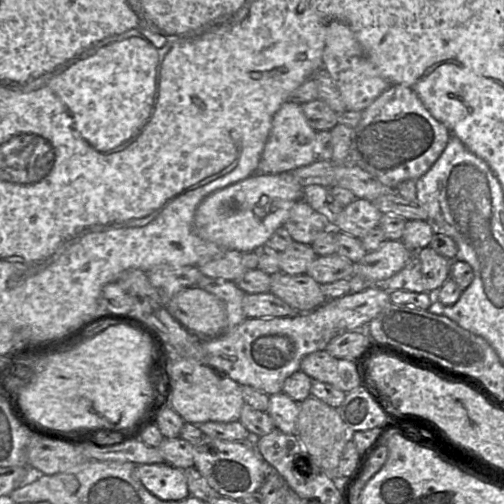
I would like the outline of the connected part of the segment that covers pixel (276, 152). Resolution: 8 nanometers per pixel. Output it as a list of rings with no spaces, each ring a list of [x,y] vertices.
[[[292,101],[284,102],[273,115],[257,173],[280,174],[317,161],[316,135],[317,131],[306,121],[301,105]]]

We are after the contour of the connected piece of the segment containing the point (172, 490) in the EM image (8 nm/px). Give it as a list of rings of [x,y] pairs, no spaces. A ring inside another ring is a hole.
[[[168,463],[137,465],[143,486],[163,501],[178,501],[189,496],[184,471]]]

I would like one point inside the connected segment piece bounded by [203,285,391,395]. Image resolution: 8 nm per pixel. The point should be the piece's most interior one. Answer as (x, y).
(262, 353)

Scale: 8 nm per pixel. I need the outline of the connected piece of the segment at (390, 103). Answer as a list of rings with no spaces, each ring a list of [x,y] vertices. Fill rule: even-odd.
[[[390,85],[361,112],[361,120],[353,128],[347,163],[360,167],[390,188],[424,175],[441,156],[451,137],[449,129],[405,85]]]

